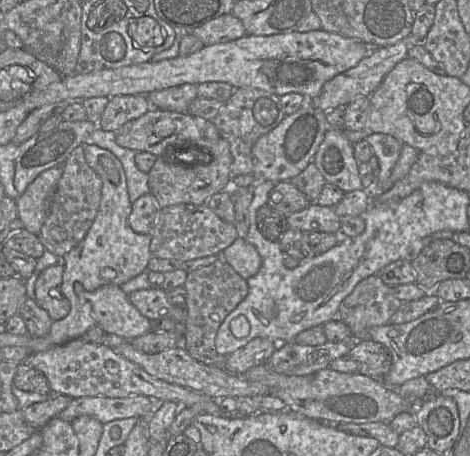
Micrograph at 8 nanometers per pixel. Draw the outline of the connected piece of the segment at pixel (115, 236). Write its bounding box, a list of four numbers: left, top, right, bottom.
[46,145,152,347]

